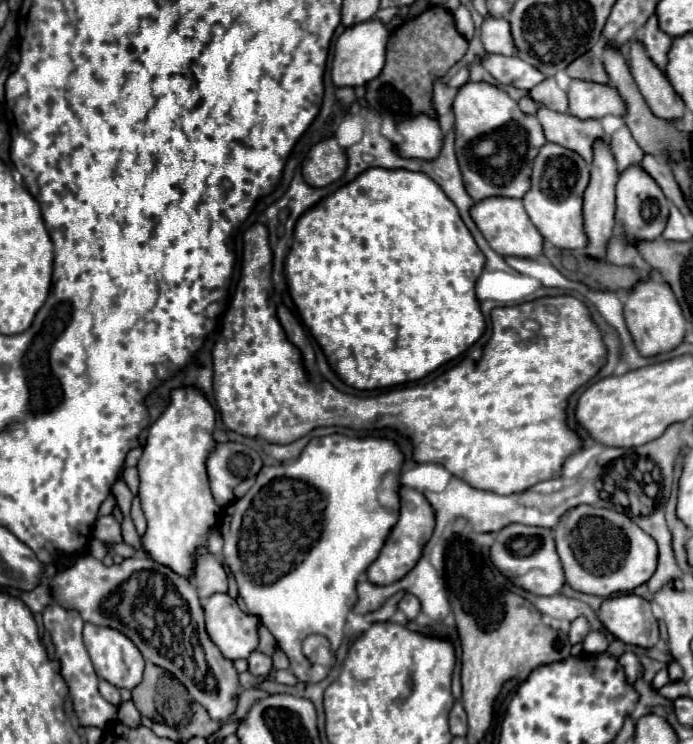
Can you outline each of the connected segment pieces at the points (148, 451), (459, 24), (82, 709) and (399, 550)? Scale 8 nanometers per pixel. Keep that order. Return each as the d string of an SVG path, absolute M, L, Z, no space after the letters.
M193 388L173 390L167 410L149 428L147 444L137 464L139 478L141 478L139 500L147 518L147 530L141 536L141 550L147 552L151 560L163 566L169 566L175 574L187 576L189 580L193 580L195 556L207 554L209 528L217 524L219 512L221 512L221 508L215 504L213 494L209 490L209 478L207 478L207 468L205 468L207 456L215 450L213 428L215 428L215 410L199 390L193 390Z
M460 5L453 13L453 16L457 30L470 41L473 38L475 26L469 10L465 6Z
M51 604L45 608L43 612L43 624L45 628L51 632L55 650L57 650L57 658L61 660L61 674L69 684L69 692L73 698L73 708L77 712L79 724L81 726L97 726L97 728L107 728L117 720L117 706L109 704L97 690L99 678L93 670L93 664L89 660L87 648L83 644L81 638L81 630L83 630L83 618L79 616L79 612L63 608L61 604Z
M401 486L399 494L401 494L401 514L399 514L399 522L391 530L391 534L389 534L383 550L379 552L377 560L367 568L369 582L379 584L379 586L393 584L395 580L401 580L417 564L417 560L421 558L423 546L429 542L429 538L433 534L433 528L435 528L433 508L431 508L431 504L427 502L427 498L421 492L417 492L413 488L407 488L407 486Z

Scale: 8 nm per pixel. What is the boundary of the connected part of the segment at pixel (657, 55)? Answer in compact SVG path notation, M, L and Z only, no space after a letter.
M651 16L647 24L643 26L643 46L647 50L647 56L655 62L655 66L665 72L667 66L667 48L671 48L671 38L659 30L657 18Z

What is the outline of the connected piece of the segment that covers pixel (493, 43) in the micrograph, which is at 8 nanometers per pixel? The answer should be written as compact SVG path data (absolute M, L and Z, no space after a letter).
M487 16L481 26L481 40L489 54L515 56L515 44L511 40L511 26L507 20Z

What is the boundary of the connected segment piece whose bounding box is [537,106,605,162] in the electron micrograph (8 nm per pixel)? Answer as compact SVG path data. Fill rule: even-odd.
M547 106L537 108L537 120L543 126L547 142L571 148L587 162L593 160L593 142L597 138L605 138L605 132L597 120L579 120L571 114L553 112Z

